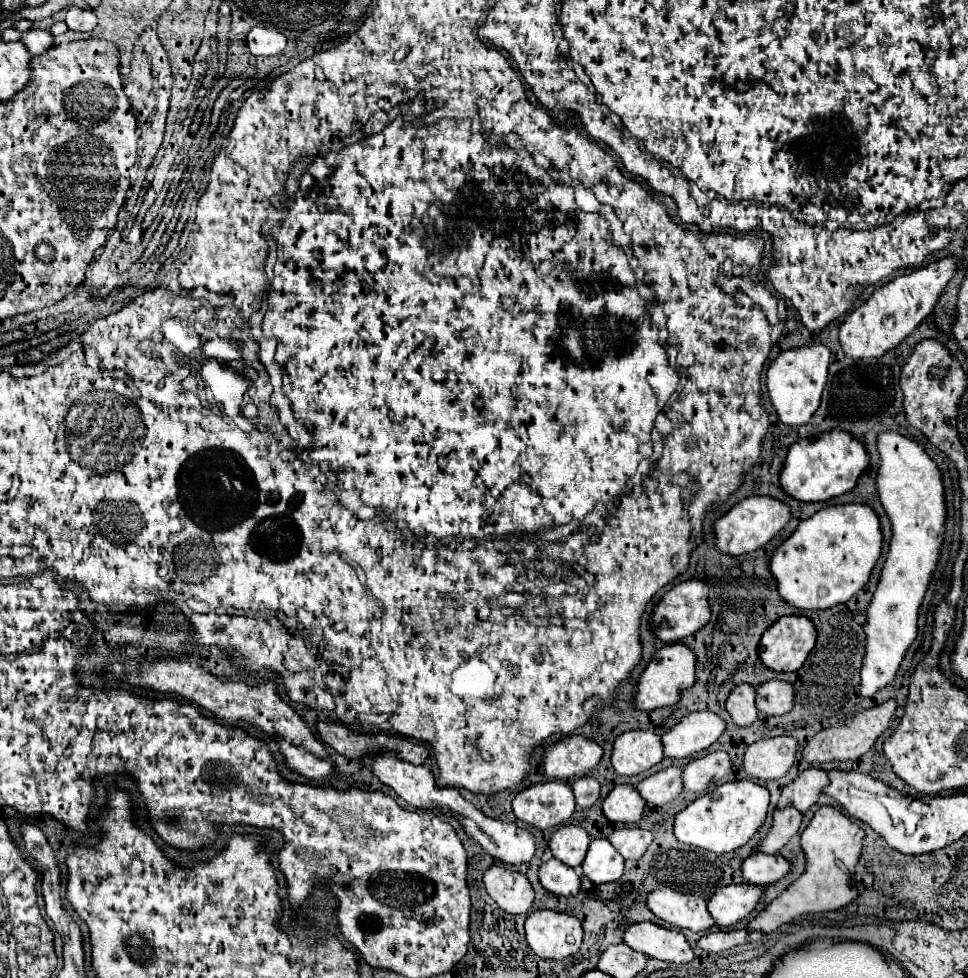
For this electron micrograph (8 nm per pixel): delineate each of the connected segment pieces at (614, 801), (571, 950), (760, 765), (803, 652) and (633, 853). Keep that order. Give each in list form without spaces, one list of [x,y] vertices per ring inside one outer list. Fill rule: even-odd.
[[[622,784],[616,786],[608,798],[602,804],[602,810],[606,814],[606,818],[614,824],[622,822],[622,824],[634,824],[642,818],[644,812],[644,798],[636,792],[636,788],[632,784]]]
[[[538,910],[526,918],[526,942],[540,958],[562,960],[570,954],[576,954],[582,944],[582,924],[576,916],[560,914],[556,910]]]
[[[776,736],[750,744],[744,752],[744,770],[758,780],[782,778],[796,762],[798,740],[794,736]]]
[[[784,616],[764,632],[758,656],[770,670],[798,670],[816,644],[816,626],[804,616]]]
[[[622,828],[614,830],[608,840],[626,860],[638,860],[654,840],[654,834],[642,828]]]

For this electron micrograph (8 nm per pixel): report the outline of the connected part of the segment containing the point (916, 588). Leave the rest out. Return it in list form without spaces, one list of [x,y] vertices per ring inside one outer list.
[[[886,430],[878,436],[880,468],[878,496],[892,522],[892,542],[880,584],[868,606],[866,656],[860,674],[860,694],[872,698],[898,674],[900,664],[918,636],[918,612],[940,560],[946,524],[946,496],[936,462],[914,440]]]

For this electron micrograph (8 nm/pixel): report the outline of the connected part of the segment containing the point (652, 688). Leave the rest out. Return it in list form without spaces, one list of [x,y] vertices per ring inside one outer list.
[[[666,644],[654,654],[646,670],[640,674],[634,704],[640,710],[672,706],[680,700],[684,690],[692,688],[694,682],[696,682],[696,654],[692,652],[692,648],[688,648],[686,644]]]

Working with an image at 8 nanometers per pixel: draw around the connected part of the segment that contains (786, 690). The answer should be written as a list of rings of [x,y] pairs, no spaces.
[[[770,680],[758,686],[756,706],[760,712],[770,716],[788,714],[794,708],[794,688],[790,682],[784,680]]]

